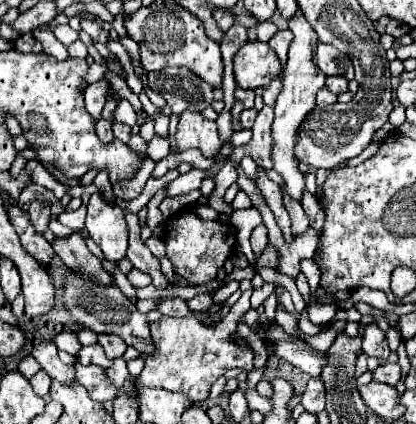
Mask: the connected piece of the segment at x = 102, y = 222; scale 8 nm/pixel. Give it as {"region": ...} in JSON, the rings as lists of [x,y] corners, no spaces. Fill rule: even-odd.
{"region":[[[94,193],[88,203],[86,229],[90,233],[90,239],[102,249],[108,261],[118,263],[120,259],[124,259],[128,237],[124,211],[118,205],[110,205],[98,193]]]}

